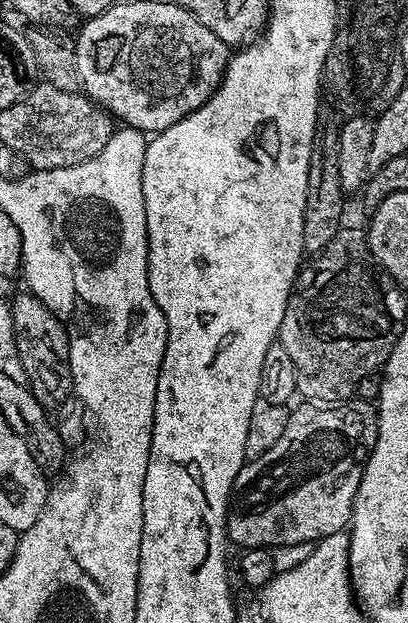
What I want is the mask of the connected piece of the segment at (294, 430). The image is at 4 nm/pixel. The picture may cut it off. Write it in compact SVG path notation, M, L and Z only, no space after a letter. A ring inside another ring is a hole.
M304 403L301 409L296 409L287 414L284 422L284 430L278 443L266 451L258 459L247 462L238 471L236 482L232 484L232 495L228 498L228 515L226 518L226 537L229 542L240 545L241 550L262 549L265 547L275 547L284 544L296 544L303 541L317 542L324 537L329 537L335 533L343 533L349 528L352 520L352 504L356 498L356 492L360 486L360 480L364 474L364 465L368 461L368 454L372 452L376 442L376 410L368 403L340 403L335 407L317 407L312 403Z

